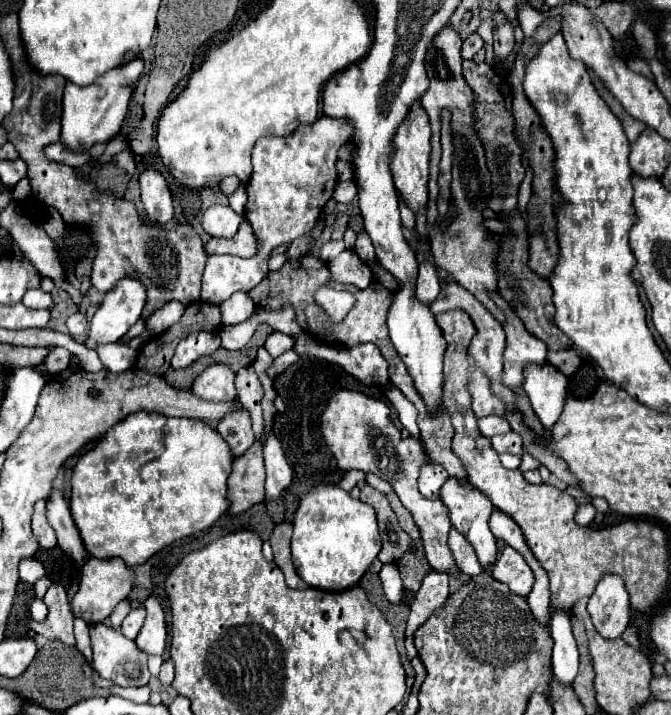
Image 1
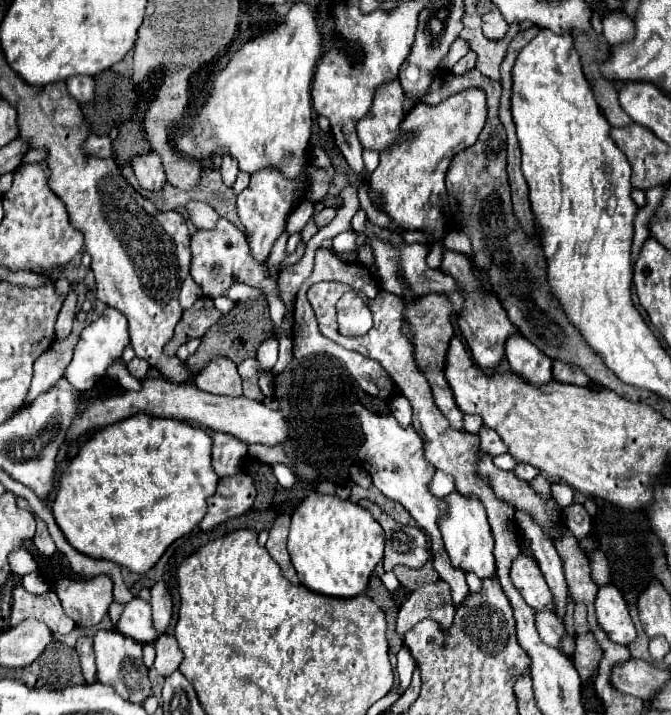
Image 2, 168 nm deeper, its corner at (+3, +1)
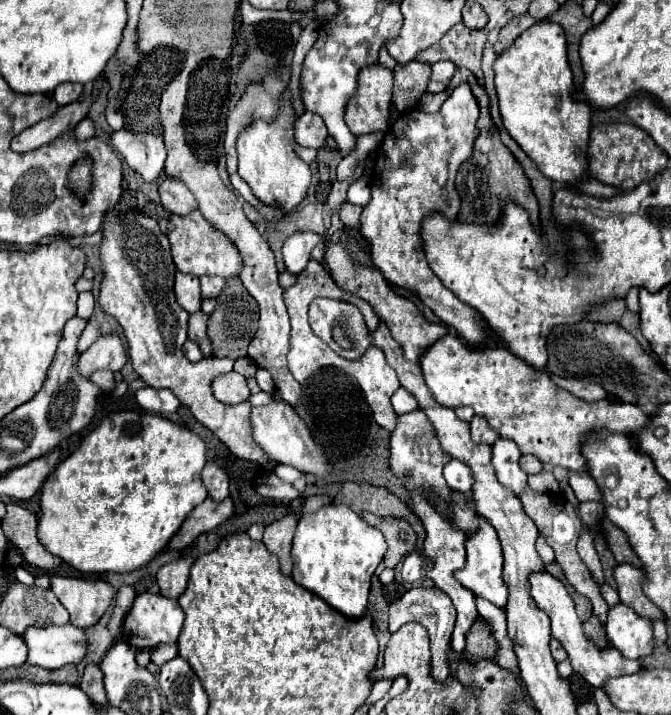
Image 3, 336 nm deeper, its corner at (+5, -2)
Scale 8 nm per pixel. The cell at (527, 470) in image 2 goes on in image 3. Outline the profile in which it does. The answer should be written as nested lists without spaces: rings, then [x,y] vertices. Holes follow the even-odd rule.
[[[523,455],[523,457],[521,457],[521,469],[525,469],[525,473],[529,475],[529,473],[541,471],[543,467],[541,467],[541,461],[539,461],[537,457],[533,457],[533,455]]]

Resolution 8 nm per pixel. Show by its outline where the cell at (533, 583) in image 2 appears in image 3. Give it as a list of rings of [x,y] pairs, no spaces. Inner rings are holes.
[[[541,571],[541,573],[535,573],[533,577],[529,577],[529,585],[531,585],[531,597],[535,599],[537,607],[541,607],[549,619],[551,619],[551,635],[555,639],[561,641],[561,645],[565,647],[565,651],[569,653],[569,661],[573,665],[573,669],[587,681],[591,683],[593,687],[601,687],[605,683],[607,677],[619,677],[623,673],[635,673],[637,669],[643,669],[639,661],[631,661],[627,657],[623,657],[617,649],[613,647],[605,647],[605,649],[599,649],[583,631],[583,625],[575,613],[575,607],[573,607],[573,601],[565,589],[565,585],[551,577],[549,573]]]

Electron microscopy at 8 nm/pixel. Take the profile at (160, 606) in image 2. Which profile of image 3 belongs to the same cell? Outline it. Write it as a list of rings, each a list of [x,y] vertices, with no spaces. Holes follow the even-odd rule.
[[[179,557],[177,561],[171,561],[159,569],[157,583],[165,597],[177,599],[185,591],[191,565],[193,565],[193,557]]]

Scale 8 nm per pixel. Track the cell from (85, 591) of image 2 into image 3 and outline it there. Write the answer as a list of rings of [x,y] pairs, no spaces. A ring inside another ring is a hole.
[[[43,575],[35,579],[35,585],[53,591],[69,611],[71,623],[81,629],[95,625],[115,595],[113,587],[103,579]]]

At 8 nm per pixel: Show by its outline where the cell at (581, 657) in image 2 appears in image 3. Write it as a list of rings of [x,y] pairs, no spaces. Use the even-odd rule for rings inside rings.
[[[591,615],[585,623],[585,633],[593,639],[593,643],[597,647],[607,647],[607,637],[605,637],[605,625],[601,621],[597,621],[595,615]]]

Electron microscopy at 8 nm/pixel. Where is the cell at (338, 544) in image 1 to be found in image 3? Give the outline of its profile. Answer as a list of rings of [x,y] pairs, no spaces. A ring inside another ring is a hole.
[[[325,505],[317,513],[303,515],[293,539],[293,581],[321,597],[349,619],[365,615],[371,577],[383,561],[385,537],[367,525],[347,505]]]

